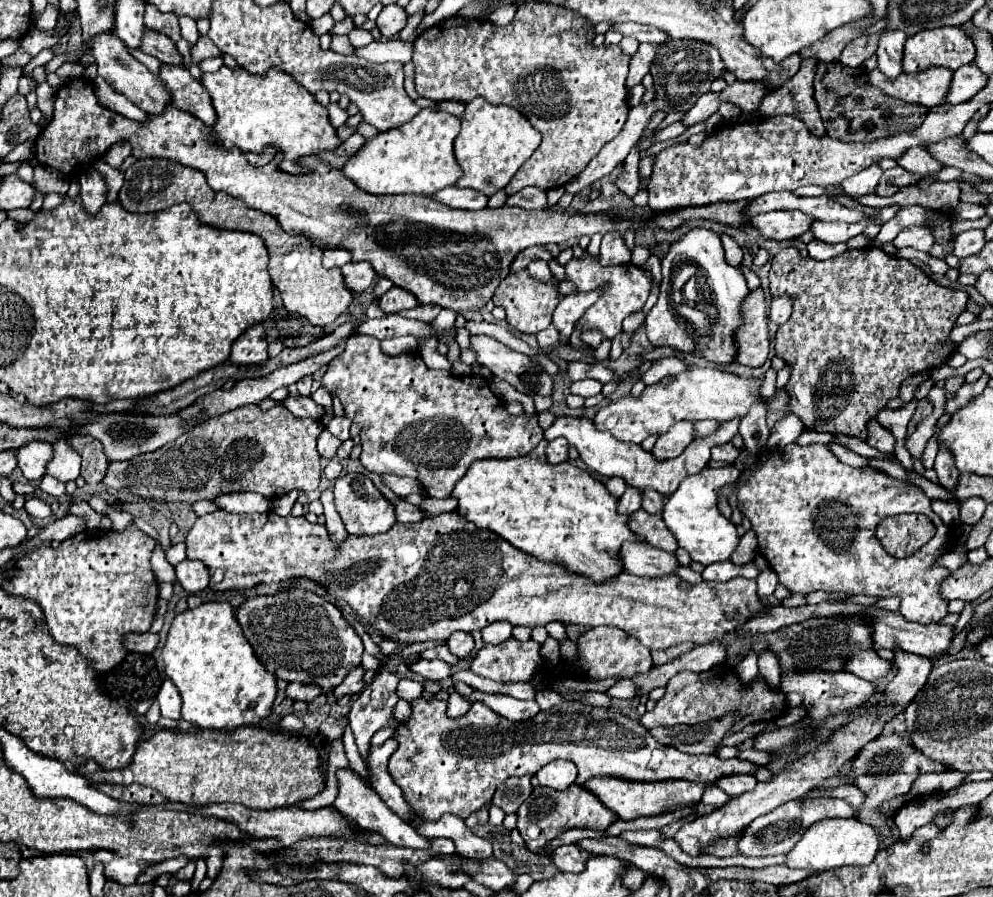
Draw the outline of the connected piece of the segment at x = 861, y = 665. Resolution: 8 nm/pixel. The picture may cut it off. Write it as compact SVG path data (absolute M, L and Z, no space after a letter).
M863 651L849 659L849 667L845 667L845 671L851 671L865 681L879 681L893 671L893 663L881 659L875 651Z

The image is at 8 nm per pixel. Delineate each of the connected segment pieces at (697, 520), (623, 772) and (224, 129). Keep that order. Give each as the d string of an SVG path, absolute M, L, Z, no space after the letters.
M705 467L701 473L691 475L685 479L679 489L667 499L663 521L667 523L669 531L675 535L679 547L687 549L693 561L699 561L703 565L717 563L717 561L729 561L733 551L739 545L739 535L731 519L727 519L719 507L717 507L717 493L727 483L733 483L741 473L735 467Z
M565 693L565 701L549 711L541 711L535 719L525 723L513 723L499 713L491 711L485 703L473 703L469 713L459 719L449 719L441 711L441 701L419 699L413 703L413 713L409 721L403 721L397 727L395 737L399 749L389 759L389 773L393 781L401 787L405 801L421 813L427 821L437 821L445 813L457 815L461 819L469 817L473 811L489 805L495 789L513 775L535 775L543 765L555 759L573 761L579 769L579 783L585 783L593 777L619 777L627 781L667 781L667 779L687 779L695 783L715 783L727 775L753 775L759 765L741 759L719 759L717 755L689 755L681 753L675 747L662 746L647 727L621 713L609 709L591 707L573 699L573 693Z
M223 65L215 73L203 73L201 85L211 95L217 113L217 121L211 127L215 147L261 153L265 145L275 145L285 153L281 169L287 173L303 173L305 169L297 165L297 157L315 155L317 151L327 149L333 151L341 143L327 119L327 109L321 107L305 87L297 85L291 75L285 75L275 67L265 75L253 75L243 67L229 69Z

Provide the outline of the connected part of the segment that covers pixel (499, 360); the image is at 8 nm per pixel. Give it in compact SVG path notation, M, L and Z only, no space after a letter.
M471 335L469 345L481 365L489 367L495 377L505 379L517 391L551 395L551 377L527 355L505 347L489 335Z

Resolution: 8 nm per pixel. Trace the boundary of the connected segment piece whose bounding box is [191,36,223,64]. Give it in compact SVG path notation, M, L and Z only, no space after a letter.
M200 36L195 46L191 50L191 57L194 63L211 57L222 57L223 53L219 51L216 45L208 36Z

